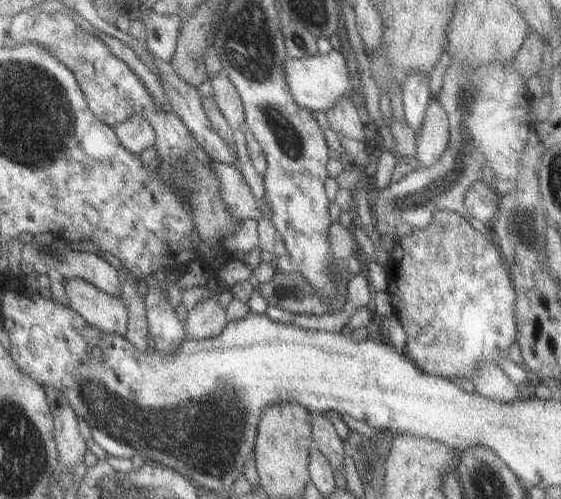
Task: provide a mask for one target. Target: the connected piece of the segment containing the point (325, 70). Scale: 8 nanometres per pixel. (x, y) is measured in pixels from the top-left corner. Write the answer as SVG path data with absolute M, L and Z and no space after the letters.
M331 51L328 54L305 57L301 59L293 59L287 56L283 63L283 74L285 74L285 82L289 88L291 98L305 110L325 112L333 109L343 97L354 96L355 89L349 80L349 68L347 68L344 51Z

